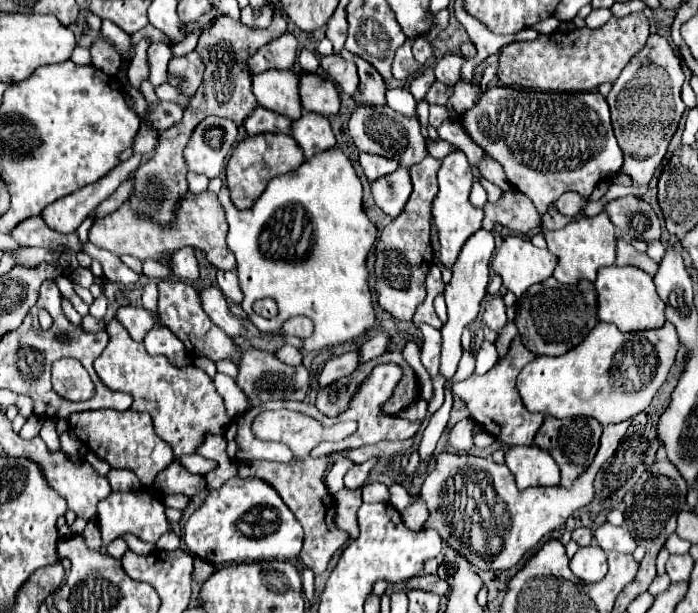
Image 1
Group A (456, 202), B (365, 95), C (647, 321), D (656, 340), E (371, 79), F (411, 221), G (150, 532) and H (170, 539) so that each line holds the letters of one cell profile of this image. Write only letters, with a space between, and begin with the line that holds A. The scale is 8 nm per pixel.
A
B E
C
D
F
G
H

